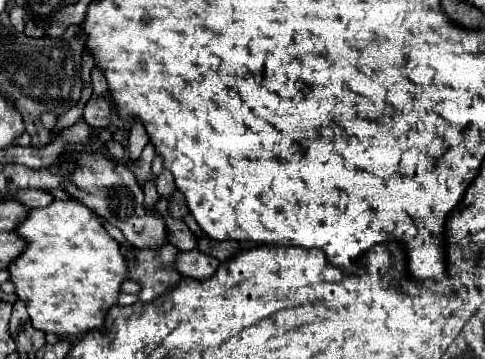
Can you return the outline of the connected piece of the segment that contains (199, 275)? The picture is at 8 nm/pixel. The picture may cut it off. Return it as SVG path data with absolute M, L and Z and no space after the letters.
M193 249L193 251L181 251L177 255L175 265L183 277L203 281L203 279L209 279L211 275L215 275L215 271L219 269L221 263L215 257L205 255L199 249Z

